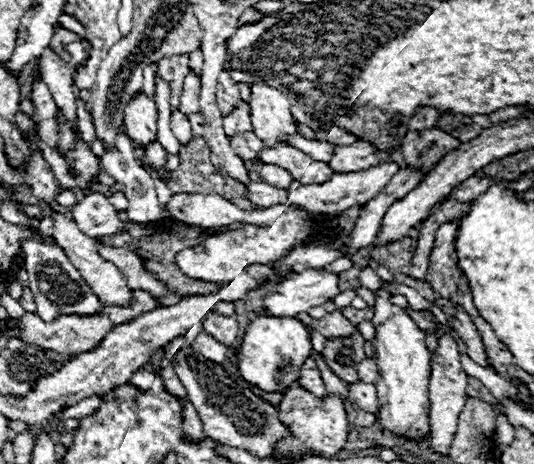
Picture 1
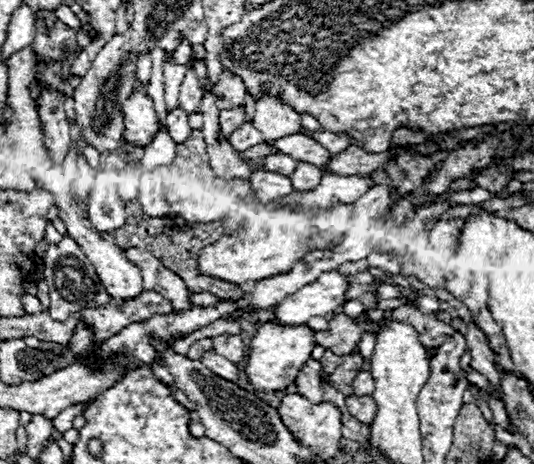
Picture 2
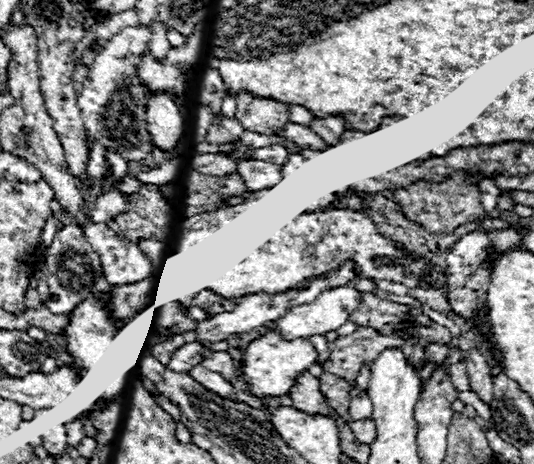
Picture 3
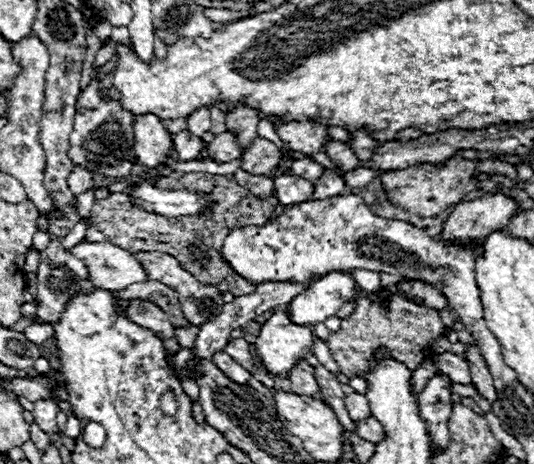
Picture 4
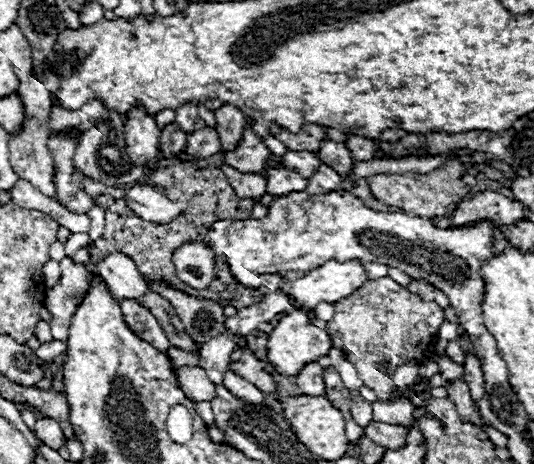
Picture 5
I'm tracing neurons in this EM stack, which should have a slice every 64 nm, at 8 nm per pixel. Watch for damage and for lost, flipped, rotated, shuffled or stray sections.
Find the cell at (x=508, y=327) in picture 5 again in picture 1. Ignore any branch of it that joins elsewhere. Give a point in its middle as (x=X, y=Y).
(x=515, y=283)

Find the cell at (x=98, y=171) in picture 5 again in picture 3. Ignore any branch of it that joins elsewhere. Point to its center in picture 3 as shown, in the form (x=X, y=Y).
(x=113, y=108)

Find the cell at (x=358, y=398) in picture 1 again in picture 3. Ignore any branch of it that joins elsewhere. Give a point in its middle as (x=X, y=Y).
(x=364, y=430)

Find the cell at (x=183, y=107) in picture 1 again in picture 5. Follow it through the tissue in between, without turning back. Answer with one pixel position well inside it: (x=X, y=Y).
(x=186, y=114)

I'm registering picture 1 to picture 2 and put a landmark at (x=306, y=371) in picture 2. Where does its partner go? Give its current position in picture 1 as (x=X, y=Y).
(x=309, y=364)

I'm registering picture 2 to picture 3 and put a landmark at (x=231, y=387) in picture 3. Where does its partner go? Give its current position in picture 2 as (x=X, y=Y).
(x=244, y=376)

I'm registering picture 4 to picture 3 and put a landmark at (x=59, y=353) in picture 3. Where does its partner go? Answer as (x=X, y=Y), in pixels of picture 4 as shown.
(x=53, y=351)

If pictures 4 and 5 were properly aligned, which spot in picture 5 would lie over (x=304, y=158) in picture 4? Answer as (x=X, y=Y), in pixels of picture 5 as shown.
(x=288, y=150)

